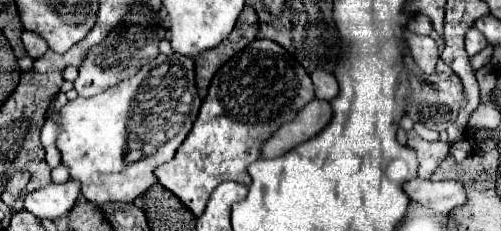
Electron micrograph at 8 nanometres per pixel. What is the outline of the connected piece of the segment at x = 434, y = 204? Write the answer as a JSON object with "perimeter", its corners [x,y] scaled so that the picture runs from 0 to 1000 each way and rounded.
{"perimeter":[[[826,766],[810,784],[802,818],[822,870],[874,922],[898,922],[906,896],[930,879],[930,827],[914,784],[866,792],[866,784],[842,784],[838,766]]]}

